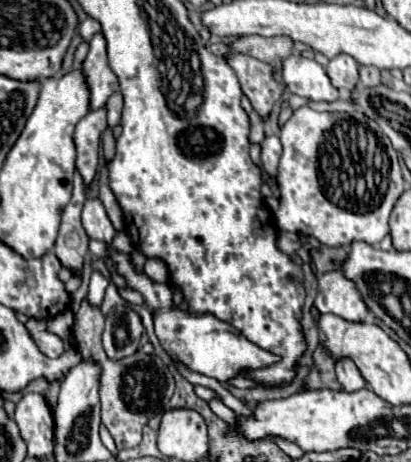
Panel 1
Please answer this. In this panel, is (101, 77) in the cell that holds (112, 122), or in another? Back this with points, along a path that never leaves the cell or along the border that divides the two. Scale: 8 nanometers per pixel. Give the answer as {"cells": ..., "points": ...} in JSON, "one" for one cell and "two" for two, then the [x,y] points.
{"cells":"two","points":[[105,106],[107,104],[107,101],[109,100],[109,97],[113,93],[116,93],[118,90],[120,90]]}

